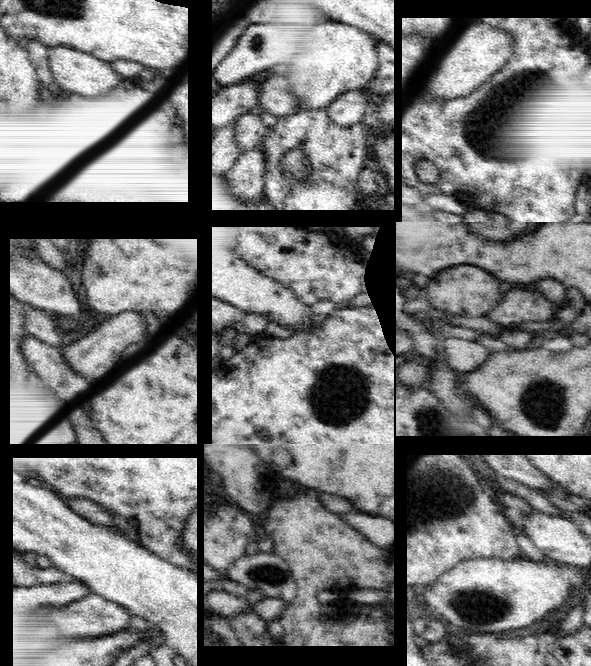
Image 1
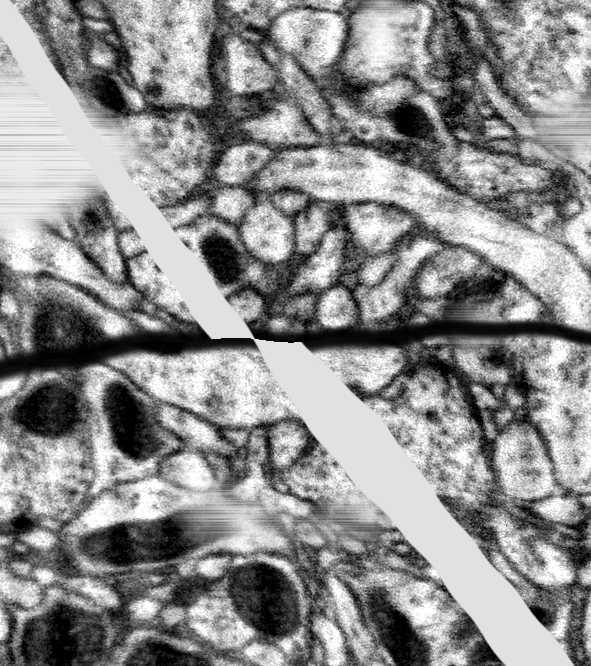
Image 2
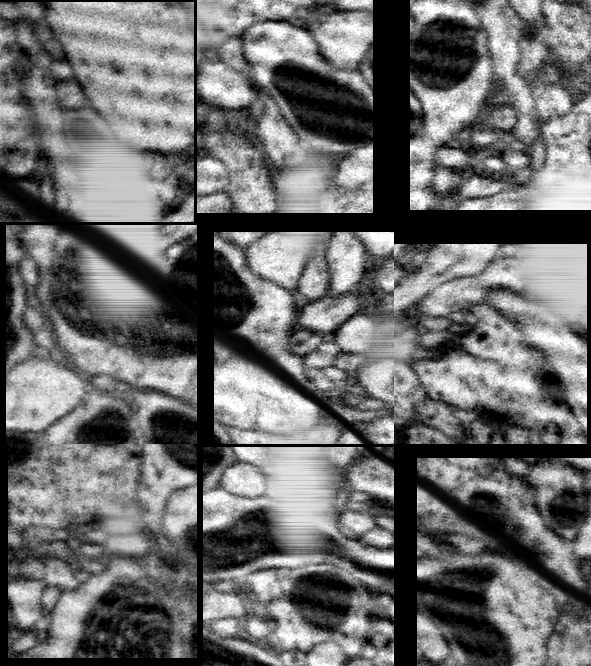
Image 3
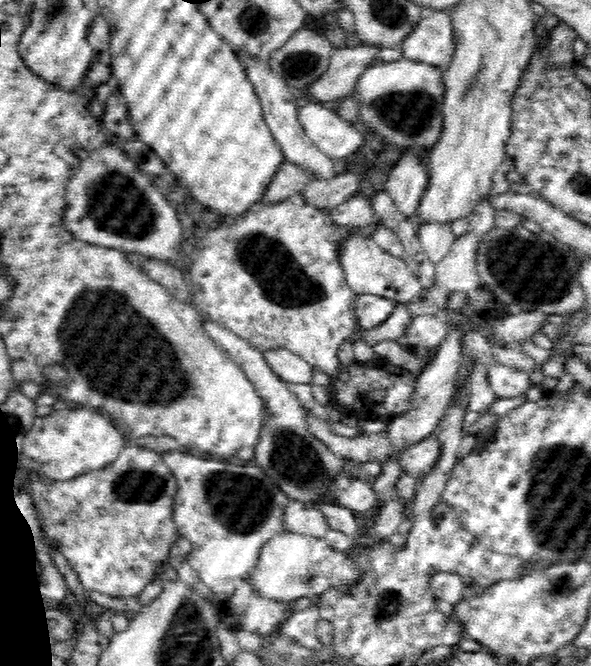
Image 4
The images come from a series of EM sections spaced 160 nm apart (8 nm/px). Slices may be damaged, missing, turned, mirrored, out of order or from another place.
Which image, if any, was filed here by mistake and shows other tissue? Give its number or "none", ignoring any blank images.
none

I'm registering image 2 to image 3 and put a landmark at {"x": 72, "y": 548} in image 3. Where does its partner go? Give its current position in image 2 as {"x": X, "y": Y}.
{"x": 6, "y": 544}

